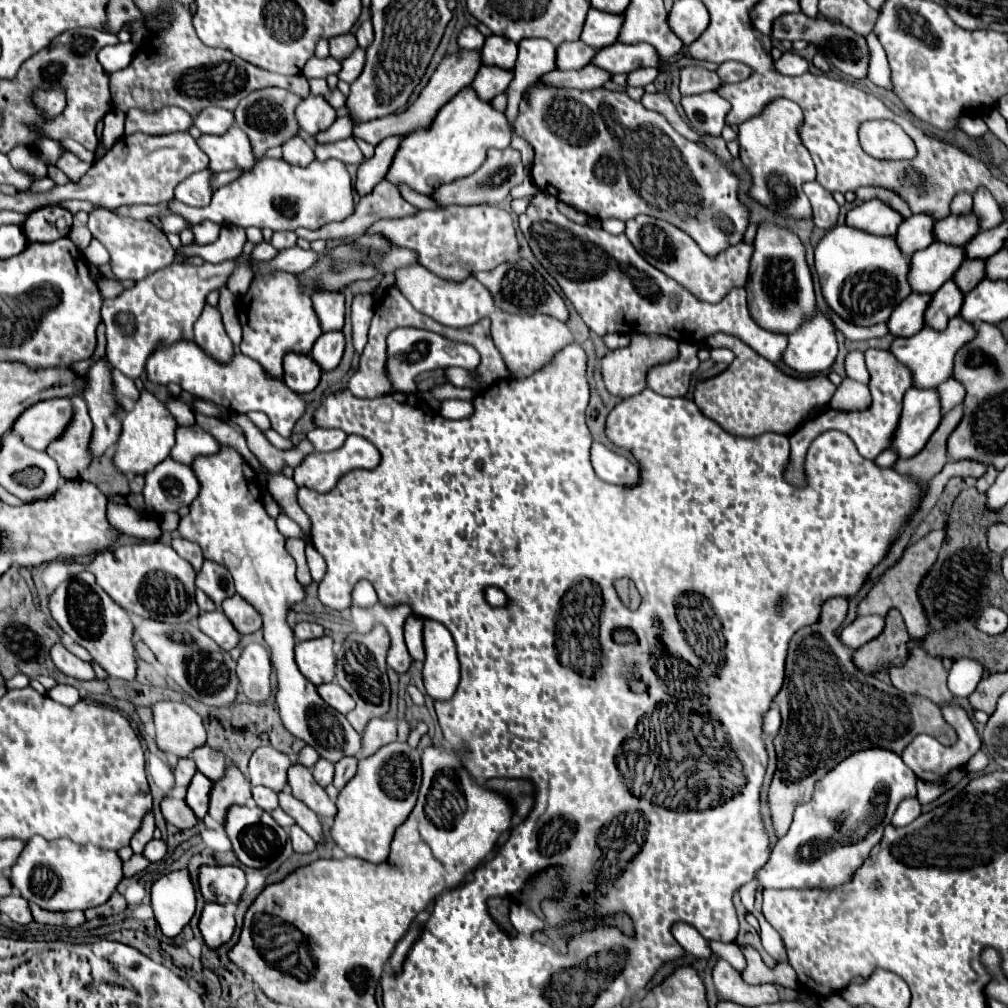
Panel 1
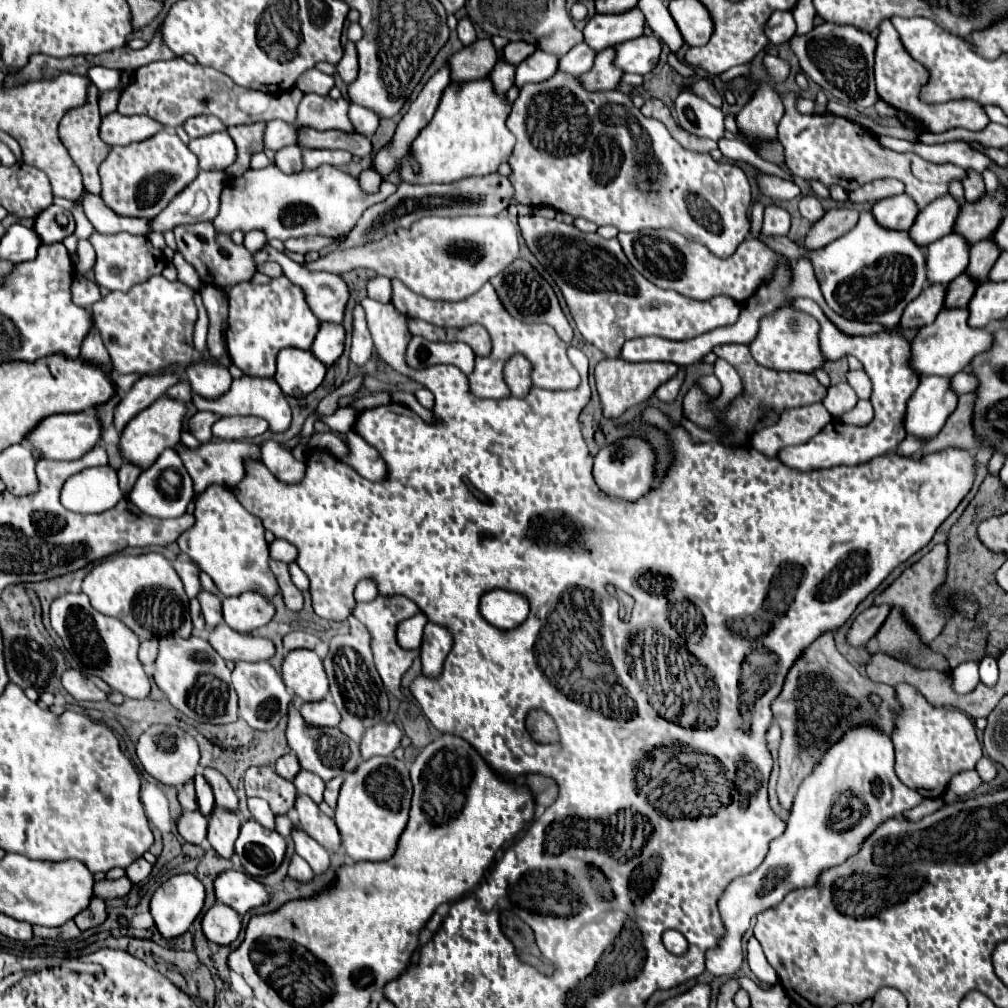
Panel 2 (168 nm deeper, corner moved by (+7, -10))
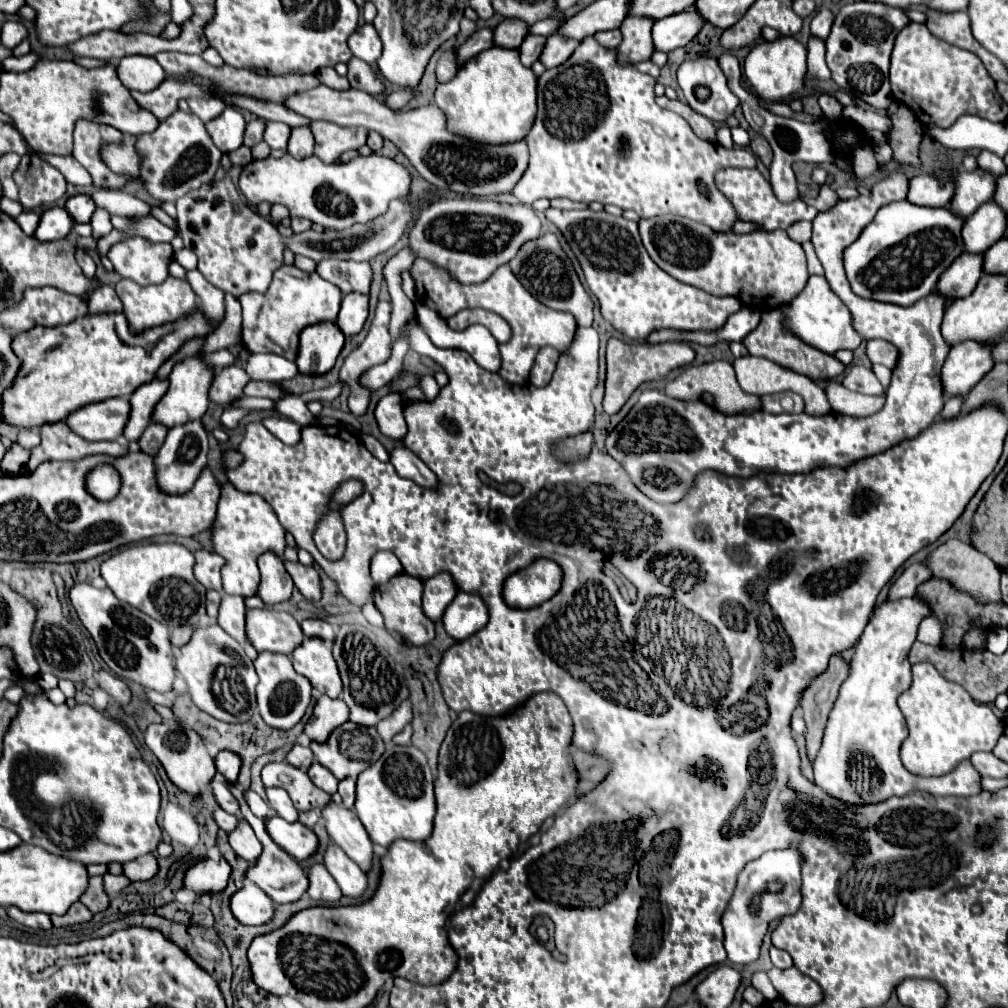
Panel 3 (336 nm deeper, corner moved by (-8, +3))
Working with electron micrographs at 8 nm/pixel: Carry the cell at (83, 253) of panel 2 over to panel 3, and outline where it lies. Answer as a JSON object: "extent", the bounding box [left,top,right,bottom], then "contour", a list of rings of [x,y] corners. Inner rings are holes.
{"extent":[90,208,112,238],"contour":[[[98,208],[98,210],[94,212],[90,224],[92,224],[92,228],[94,228],[94,234],[92,234],[94,238],[102,238],[102,236],[106,236],[106,234],[112,232],[110,214],[108,214],[106,210],[102,210],[102,208]]]}

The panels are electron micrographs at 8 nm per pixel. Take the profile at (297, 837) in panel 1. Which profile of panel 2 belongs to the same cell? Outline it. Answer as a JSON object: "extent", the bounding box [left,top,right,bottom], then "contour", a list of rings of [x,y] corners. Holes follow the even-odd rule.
{"extent":[289,853,313,881],"contour":[[[295,853],[293,859],[291,859],[291,863],[289,863],[289,875],[293,879],[297,879],[297,881],[309,881],[313,877],[313,871],[311,871],[309,863]]]}

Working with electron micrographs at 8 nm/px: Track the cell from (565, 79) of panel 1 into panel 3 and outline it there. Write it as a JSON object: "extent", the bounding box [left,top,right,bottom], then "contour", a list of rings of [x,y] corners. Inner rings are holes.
{"extent":[618,16,654,64],"contour":[[[628,16],[622,22],[620,30],[624,34],[624,40],[618,46],[620,62],[638,64],[654,54],[652,26],[654,26],[652,18],[640,18],[640,16]]]}

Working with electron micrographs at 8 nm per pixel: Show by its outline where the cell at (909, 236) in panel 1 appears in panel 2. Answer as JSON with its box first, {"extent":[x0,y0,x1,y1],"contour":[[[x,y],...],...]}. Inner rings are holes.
{"extent":[909,197,959,247],"contour":[[[939,197],[933,203],[929,203],[915,219],[913,227],[909,229],[911,239],[919,245],[925,247],[953,231],[953,221],[959,213],[957,201],[949,197]]]}

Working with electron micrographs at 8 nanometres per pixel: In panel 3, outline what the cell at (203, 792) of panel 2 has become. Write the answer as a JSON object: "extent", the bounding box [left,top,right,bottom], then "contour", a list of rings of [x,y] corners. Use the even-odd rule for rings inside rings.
{"extent":[216,750,242,782],"contour":[[[230,750],[218,752],[218,756],[216,756],[216,768],[224,774],[224,778],[228,782],[236,782],[240,766],[242,766],[242,760],[240,760],[240,756],[236,752],[230,752]]]}

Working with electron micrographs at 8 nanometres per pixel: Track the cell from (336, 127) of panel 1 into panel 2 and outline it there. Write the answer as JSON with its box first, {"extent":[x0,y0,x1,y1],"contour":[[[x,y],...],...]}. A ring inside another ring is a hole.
{"extent":[349,105,379,137],"contour":[[[359,105],[349,107],[349,119],[357,133],[371,137],[379,125],[379,117],[375,113],[369,113],[369,109],[361,109]]]}

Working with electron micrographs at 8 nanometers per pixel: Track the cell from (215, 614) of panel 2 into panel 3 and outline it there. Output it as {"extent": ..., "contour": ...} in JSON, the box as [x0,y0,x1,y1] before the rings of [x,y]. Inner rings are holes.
{"extent":[218,594,246,644],"contour":[[[224,594],[220,614],[218,614],[218,624],[240,644],[246,644],[246,604],[240,596],[228,596]]]}

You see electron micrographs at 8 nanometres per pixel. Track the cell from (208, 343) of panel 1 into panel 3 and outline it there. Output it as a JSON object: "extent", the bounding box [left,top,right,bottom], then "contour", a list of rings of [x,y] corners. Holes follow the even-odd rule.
{"extent":[210,364,250,408],"contour":[[[238,364],[218,370],[210,388],[210,402],[222,408],[230,408],[236,400],[244,396],[244,386],[248,382],[250,382],[248,374]]]}

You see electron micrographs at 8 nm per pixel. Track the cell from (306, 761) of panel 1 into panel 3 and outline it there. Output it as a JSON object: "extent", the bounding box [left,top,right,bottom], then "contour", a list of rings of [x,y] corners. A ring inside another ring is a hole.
{"extent":[286,744,314,770],"contour":[[[296,744],[296,746],[288,752],[286,760],[288,760],[288,764],[292,764],[292,766],[296,766],[296,768],[300,768],[300,770],[308,770],[310,764],[314,762],[314,756],[312,756],[312,750],[310,750],[310,748]]]}

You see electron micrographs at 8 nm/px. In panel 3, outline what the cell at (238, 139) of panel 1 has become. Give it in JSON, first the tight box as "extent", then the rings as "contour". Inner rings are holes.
{"extent":[206,106,246,154],"contour":[[[226,106],[224,112],[218,118],[214,118],[206,124],[206,128],[208,128],[214,144],[224,154],[228,154],[228,152],[236,150],[242,144],[246,122],[244,122],[244,116],[240,114],[238,108]]]}

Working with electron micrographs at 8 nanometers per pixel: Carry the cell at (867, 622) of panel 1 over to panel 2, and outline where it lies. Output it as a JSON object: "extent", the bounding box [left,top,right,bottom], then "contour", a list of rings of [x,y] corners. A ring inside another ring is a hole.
{"extent":[847,605,889,647],"contour":[[[873,605],[857,615],[851,629],[847,631],[847,643],[851,647],[863,647],[881,629],[883,621],[889,615],[889,609],[889,605]]]}

